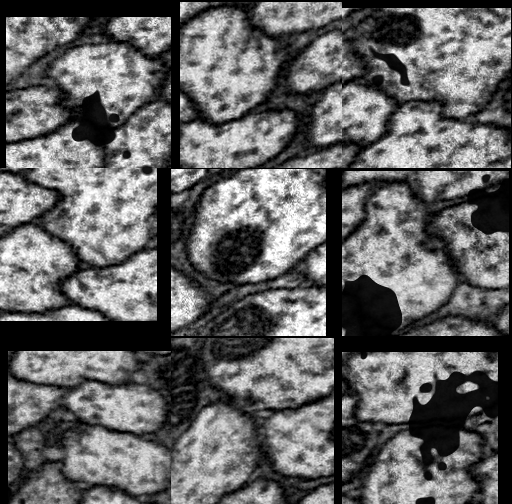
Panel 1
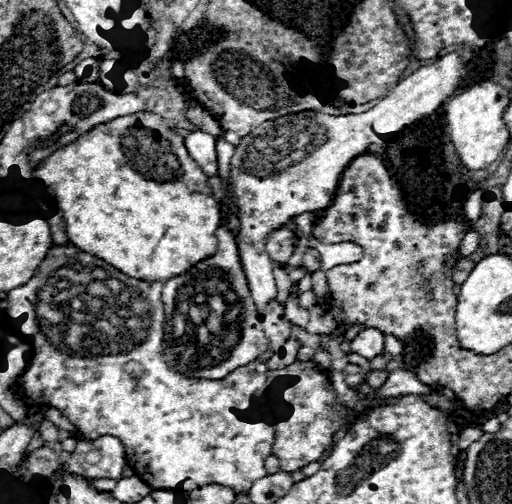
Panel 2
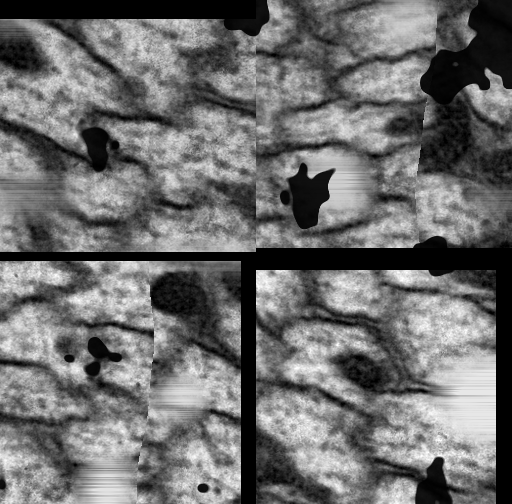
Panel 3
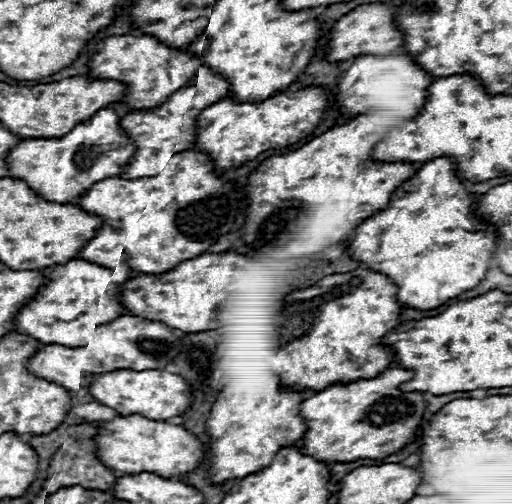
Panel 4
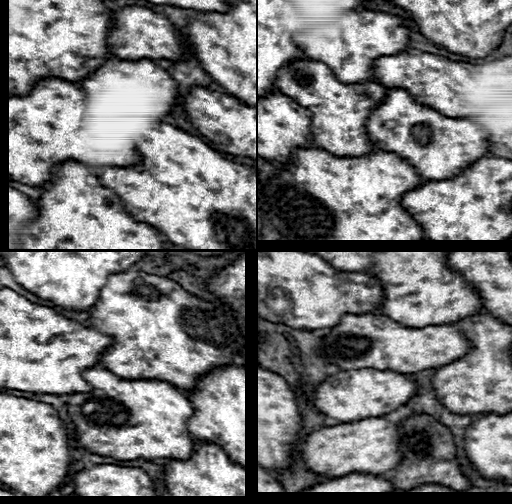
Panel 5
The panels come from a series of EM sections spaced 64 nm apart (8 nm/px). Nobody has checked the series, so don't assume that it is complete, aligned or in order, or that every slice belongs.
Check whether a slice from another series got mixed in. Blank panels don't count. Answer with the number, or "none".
2

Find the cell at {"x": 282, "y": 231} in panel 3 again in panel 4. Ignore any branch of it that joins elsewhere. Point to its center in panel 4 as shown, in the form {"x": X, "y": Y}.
{"x": 28, "y": 232}

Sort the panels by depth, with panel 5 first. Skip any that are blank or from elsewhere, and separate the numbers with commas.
5, 4, 3, 1

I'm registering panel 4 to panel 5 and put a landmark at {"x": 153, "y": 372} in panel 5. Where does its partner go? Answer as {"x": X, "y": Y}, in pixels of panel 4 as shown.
{"x": 350, "y": 370}

